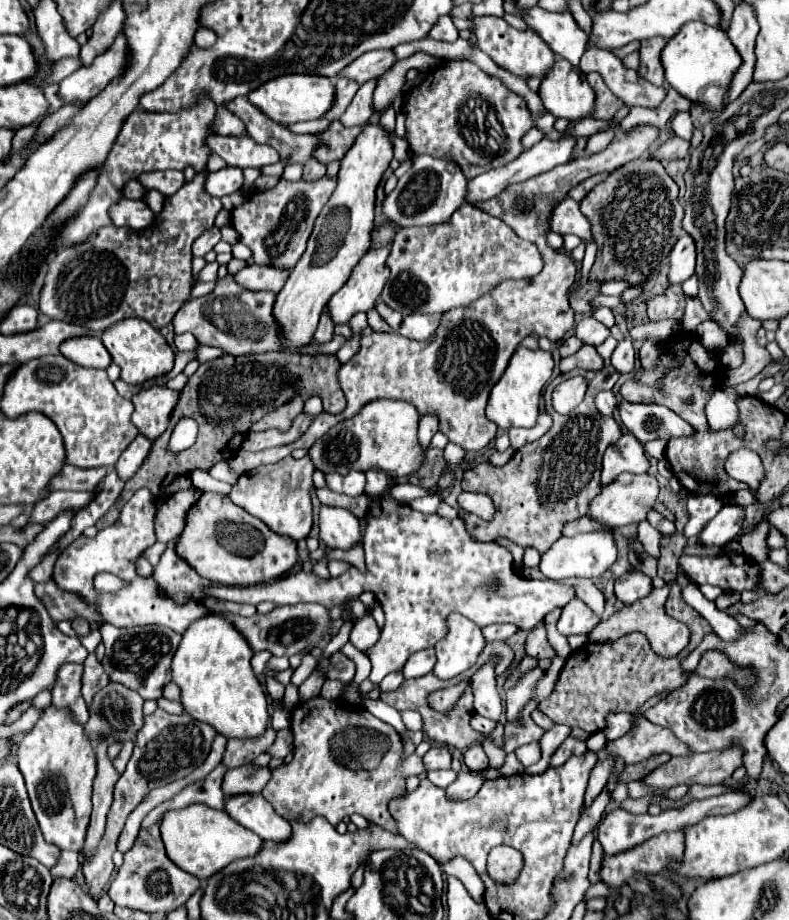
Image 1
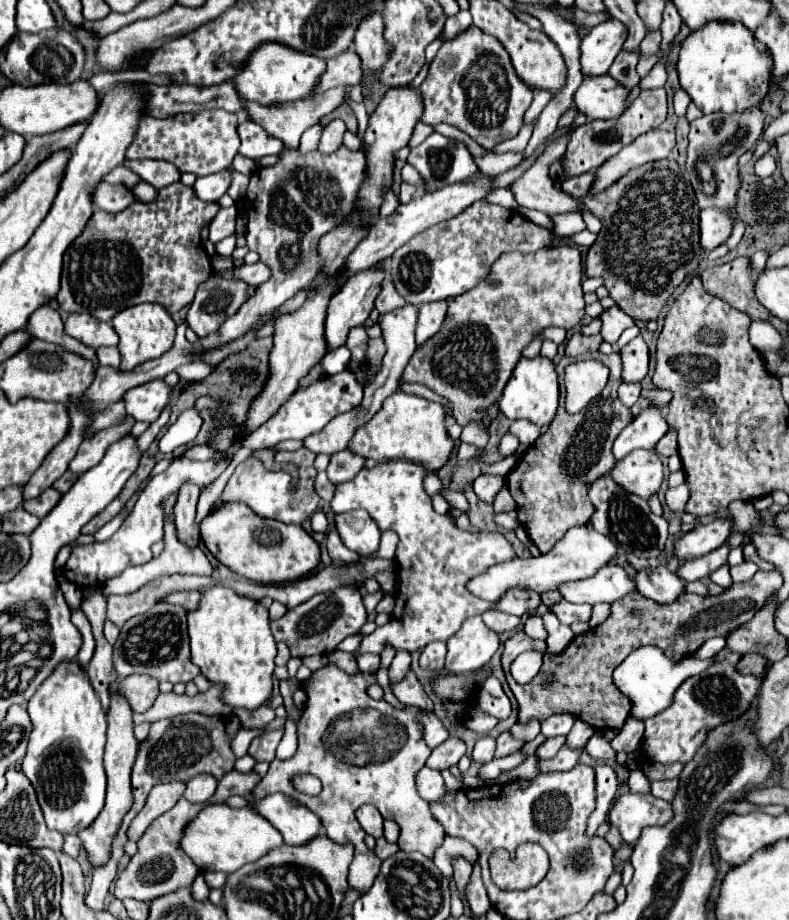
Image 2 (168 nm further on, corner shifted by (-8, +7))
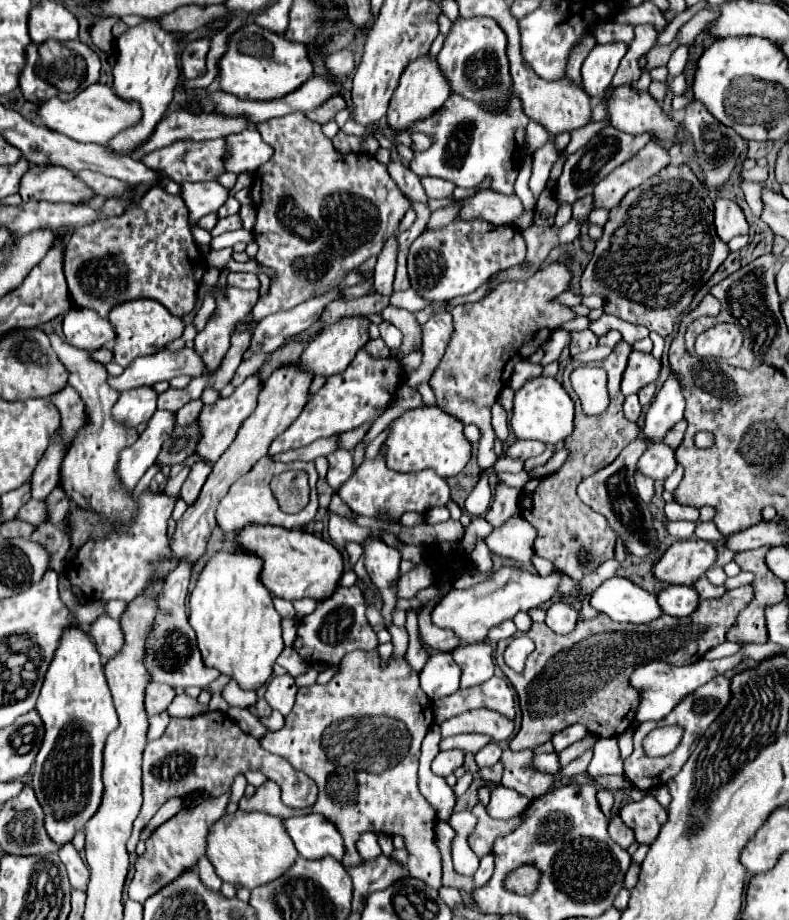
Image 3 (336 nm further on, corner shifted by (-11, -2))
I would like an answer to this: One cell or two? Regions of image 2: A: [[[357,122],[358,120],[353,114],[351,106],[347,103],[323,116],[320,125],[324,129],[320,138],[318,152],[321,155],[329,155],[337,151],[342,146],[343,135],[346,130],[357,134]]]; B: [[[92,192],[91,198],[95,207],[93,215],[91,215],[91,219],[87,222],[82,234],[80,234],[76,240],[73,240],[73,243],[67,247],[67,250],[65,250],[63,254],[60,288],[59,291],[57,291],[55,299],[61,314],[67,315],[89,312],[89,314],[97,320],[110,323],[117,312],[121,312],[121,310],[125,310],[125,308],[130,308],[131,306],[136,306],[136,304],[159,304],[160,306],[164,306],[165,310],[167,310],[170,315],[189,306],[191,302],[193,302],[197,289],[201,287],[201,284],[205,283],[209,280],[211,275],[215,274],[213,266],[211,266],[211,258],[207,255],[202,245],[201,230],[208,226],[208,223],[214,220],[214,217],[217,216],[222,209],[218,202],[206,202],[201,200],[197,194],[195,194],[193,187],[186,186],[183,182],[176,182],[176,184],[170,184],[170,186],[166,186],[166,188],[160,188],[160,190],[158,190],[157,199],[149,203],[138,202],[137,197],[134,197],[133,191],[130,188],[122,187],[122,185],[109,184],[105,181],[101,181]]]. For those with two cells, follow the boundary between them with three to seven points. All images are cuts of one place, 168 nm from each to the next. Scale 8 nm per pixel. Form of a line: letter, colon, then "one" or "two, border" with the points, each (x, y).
A: two, border (324, 127), (332, 119), (340, 119), (347, 129)
B: two, border (137, 202), (130, 203), (117, 212), (108, 212), (95, 208)

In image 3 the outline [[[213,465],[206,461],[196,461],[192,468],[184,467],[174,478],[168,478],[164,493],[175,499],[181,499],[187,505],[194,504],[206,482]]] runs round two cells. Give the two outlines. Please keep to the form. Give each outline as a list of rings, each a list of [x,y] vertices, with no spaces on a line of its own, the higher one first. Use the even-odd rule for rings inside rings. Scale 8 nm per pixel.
[[[196,461],[192,465],[188,478],[182,484],[181,495],[179,499],[183,500],[185,504],[192,505],[199,497],[199,493],[206,482],[208,474],[211,472],[213,465],[206,463],[206,461]]]
[[[184,467],[184,469],[182,469],[178,475],[174,476],[174,478],[168,478],[166,481],[166,486],[164,486],[164,493],[172,498],[179,499],[179,495],[181,495],[182,490],[182,484],[184,484],[185,479],[188,478],[190,471],[190,467]]]

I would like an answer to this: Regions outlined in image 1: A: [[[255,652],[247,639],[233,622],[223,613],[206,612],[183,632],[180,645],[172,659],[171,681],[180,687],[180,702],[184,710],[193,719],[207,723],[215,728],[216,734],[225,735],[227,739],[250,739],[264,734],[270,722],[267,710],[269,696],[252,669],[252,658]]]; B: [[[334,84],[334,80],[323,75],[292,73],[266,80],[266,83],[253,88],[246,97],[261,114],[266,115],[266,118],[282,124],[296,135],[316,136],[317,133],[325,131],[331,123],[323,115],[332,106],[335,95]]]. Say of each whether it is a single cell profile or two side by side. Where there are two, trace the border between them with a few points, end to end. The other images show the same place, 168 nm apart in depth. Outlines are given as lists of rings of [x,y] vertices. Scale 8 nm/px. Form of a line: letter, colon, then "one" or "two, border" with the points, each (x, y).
A: one
B: two, border (322, 117), (302, 120), (283, 125)

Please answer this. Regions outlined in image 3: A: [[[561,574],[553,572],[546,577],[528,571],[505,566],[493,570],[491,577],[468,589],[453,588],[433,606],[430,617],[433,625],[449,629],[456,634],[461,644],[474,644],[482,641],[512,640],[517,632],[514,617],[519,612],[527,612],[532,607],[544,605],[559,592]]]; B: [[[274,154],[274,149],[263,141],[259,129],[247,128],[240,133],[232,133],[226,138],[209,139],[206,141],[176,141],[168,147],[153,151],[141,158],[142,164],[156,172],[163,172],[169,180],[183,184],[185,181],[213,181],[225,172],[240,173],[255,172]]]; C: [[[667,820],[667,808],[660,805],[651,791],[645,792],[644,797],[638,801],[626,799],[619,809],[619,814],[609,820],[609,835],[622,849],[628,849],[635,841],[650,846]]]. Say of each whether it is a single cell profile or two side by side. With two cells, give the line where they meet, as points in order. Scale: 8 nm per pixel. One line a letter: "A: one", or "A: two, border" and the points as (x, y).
A: two, border (512, 620), (507, 619), (496, 624), (487, 633), (487, 640)
B: two, border (225, 138), (222, 159), (225, 171)
C: two, border (619, 813), (619, 817), (634, 834), (635, 840)

